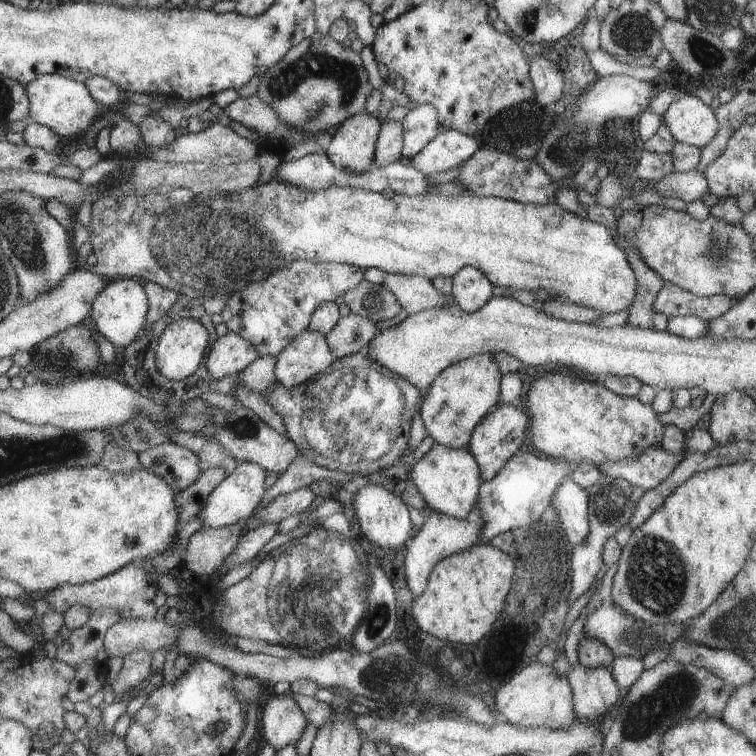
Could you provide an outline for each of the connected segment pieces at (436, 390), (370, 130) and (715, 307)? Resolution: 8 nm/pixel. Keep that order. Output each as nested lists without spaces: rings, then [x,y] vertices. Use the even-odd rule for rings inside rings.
[[[486,352],[470,356],[470,358],[462,359],[446,367],[433,380],[419,411],[428,436],[431,436],[435,443],[450,446],[450,448],[463,448],[465,444],[470,442],[477,425],[498,405],[498,400],[502,399],[500,380],[502,380],[501,367],[497,363],[496,357],[486,354]]]
[[[362,110],[354,114],[342,123],[340,130],[336,130],[326,152],[328,158],[336,168],[354,174],[372,169],[380,128],[382,122],[376,118],[375,113]]]
[[[665,281],[654,299],[652,308],[656,312],[665,314],[669,319],[690,315],[702,317],[702,320],[713,321],[718,316],[728,312],[736,301],[734,298],[723,294],[699,297]]]

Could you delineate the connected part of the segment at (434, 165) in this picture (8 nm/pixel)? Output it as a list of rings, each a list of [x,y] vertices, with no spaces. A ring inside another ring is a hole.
[[[443,129],[410,159],[410,166],[424,175],[445,172],[465,163],[480,148],[473,136]]]

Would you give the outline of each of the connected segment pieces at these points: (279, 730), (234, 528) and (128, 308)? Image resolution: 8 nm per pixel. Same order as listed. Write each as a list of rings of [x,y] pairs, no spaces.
[[[284,692],[267,696],[265,707],[260,709],[259,723],[263,742],[272,744],[278,751],[299,742],[309,721],[292,693]]]
[[[239,522],[220,528],[201,526],[201,529],[190,536],[184,564],[194,574],[212,577],[222,568],[230,552],[237,548],[243,533]]]
[[[137,279],[109,280],[101,294],[94,299],[91,311],[95,327],[113,346],[128,346],[134,338],[140,338],[146,329],[149,314],[149,297],[143,283]]]

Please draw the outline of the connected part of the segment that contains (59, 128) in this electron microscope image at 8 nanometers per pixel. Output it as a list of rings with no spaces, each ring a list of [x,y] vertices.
[[[50,74],[38,76],[32,83],[25,84],[30,97],[30,116],[32,122],[48,126],[62,140],[78,137],[84,132],[94,116],[98,114],[98,104],[94,102],[92,93],[85,82],[72,80],[62,74]]]

